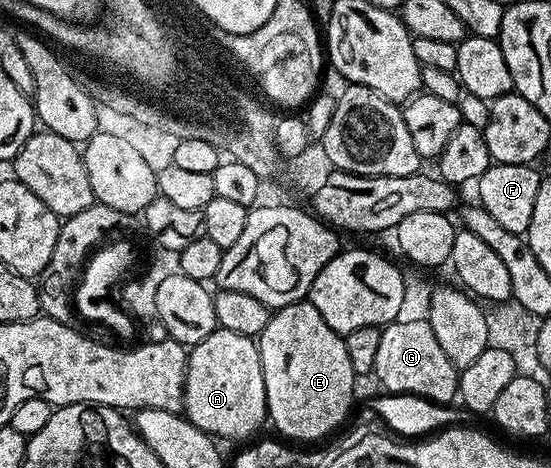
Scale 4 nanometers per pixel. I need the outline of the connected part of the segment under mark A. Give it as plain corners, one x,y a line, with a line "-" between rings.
217,328
205,340
190,347
187,356
187,386
183,390
182,413
197,428
216,439
247,438
259,430
262,422
268,421
265,376
261,372
261,356
254,337
246,338
239,330

